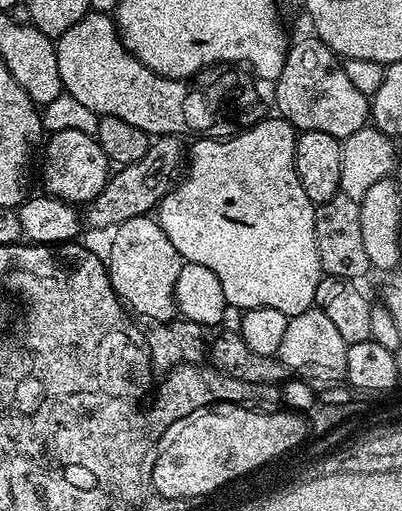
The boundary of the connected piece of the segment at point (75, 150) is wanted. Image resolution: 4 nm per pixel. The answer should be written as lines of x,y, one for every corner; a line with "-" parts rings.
58,131
47,138
44,149
44,189
49,197
69,203
94,200
106,187
110,176
110,162
95,136
82,131

